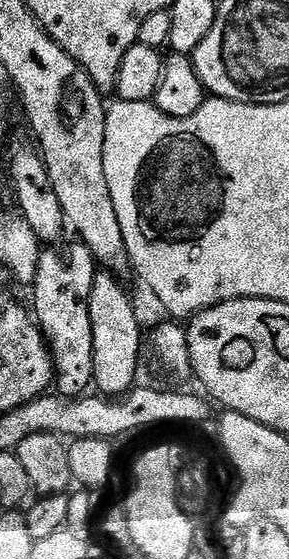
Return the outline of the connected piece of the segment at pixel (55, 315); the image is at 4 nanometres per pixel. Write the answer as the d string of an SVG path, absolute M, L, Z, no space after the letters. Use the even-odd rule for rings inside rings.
M73 240L69 246L64 245L41 249L38 272L31 284L30 306L36 325L52 351L55 389L71 400L93 385L94 332L90 328L90 292L94 288L98 263L85 242Z

